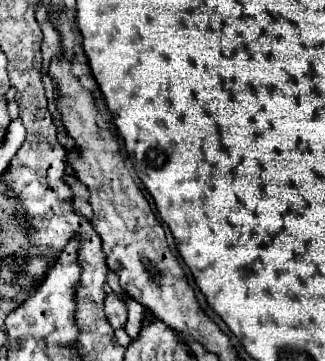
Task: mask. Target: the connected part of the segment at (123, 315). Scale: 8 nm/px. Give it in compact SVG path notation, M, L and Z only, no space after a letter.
M114 292L106 294L106 298L104 298L104 312L106 312L108 324L112 328L124 328L126 326L126 318L128 318L126 302L122 302L118 294L114 294Z

